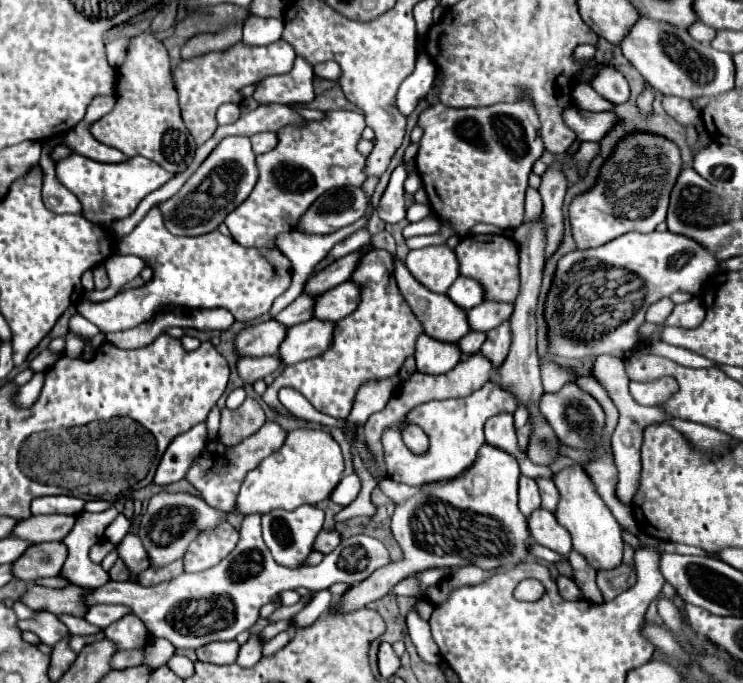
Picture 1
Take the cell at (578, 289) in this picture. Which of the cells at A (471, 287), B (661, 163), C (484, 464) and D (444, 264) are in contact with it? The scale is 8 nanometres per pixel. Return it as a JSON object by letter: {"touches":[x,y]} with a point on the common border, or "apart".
{"A":"apart","B":{"touches":[616,237]},"C":"apart","D":"apart"}

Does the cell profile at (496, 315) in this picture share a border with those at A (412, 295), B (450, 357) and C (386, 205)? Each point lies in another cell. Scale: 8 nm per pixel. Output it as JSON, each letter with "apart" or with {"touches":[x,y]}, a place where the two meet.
{"A":{"touches":[468,321]},"B":"apart","C":"apart"}

